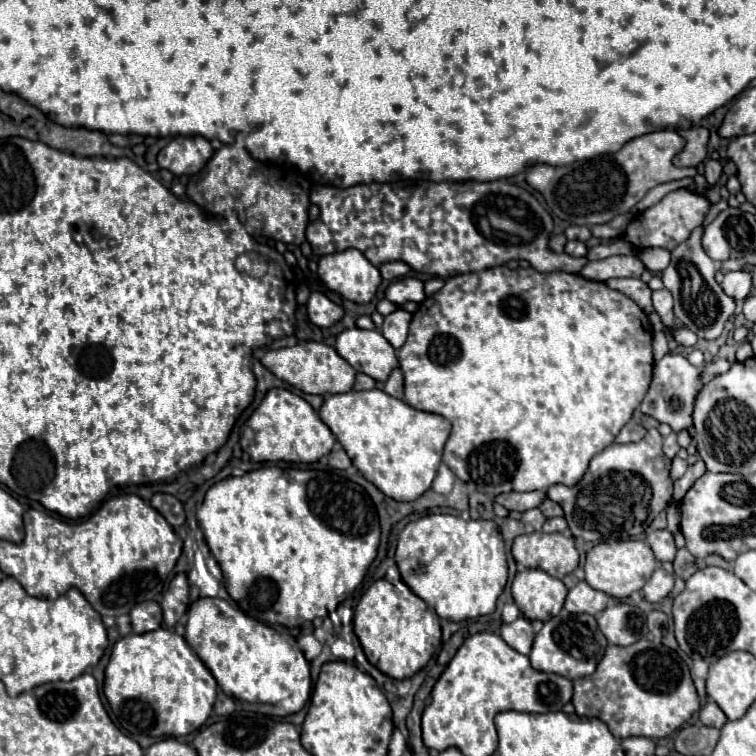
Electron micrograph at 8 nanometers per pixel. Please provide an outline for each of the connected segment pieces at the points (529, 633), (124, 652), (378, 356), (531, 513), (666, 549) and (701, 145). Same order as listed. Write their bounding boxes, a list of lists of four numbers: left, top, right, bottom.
[[501,617,535,655],[103,629,217,737],[335,327,399,381],[521,509,545,531],[645,529,677,561],[673,127,709,167]]

